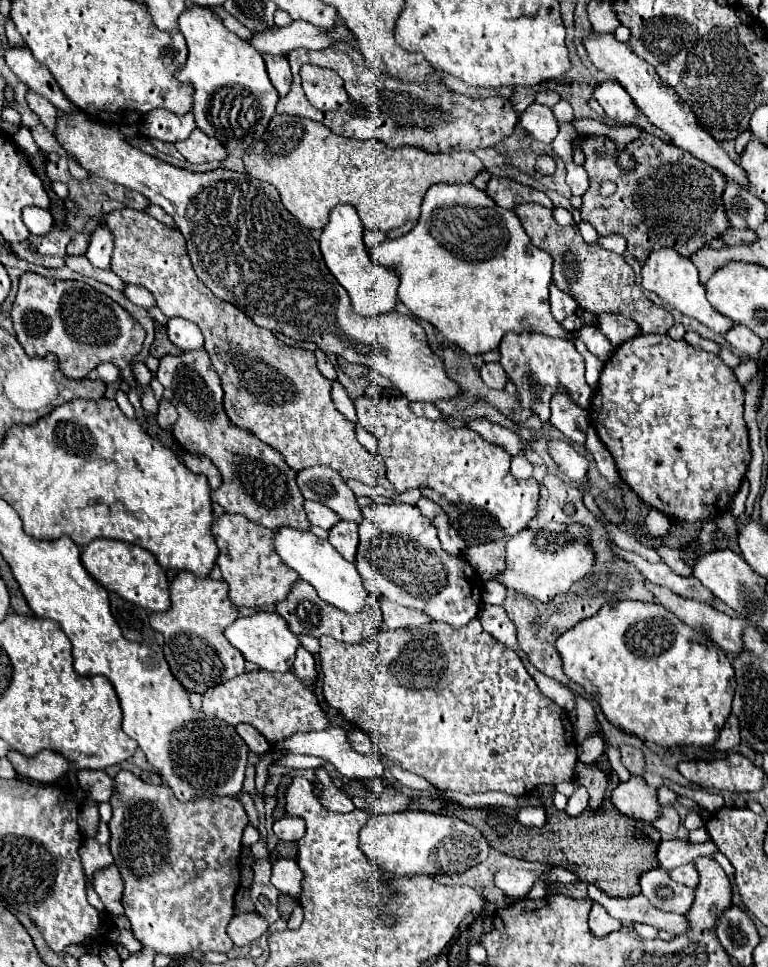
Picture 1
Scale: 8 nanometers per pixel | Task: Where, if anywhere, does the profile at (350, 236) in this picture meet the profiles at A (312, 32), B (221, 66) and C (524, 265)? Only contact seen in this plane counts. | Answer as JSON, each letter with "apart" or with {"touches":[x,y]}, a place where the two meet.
{"A":"apart","B":"apart","C":{"touches":[385,265]}}

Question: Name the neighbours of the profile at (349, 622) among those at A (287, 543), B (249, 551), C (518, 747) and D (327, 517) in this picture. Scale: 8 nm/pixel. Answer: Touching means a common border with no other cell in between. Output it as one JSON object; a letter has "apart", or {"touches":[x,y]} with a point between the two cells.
{"A":{"touches":[330,603]},"B":{"touches":[288,594]},"C":{"touches":[345,642]},"D":"apart"}

